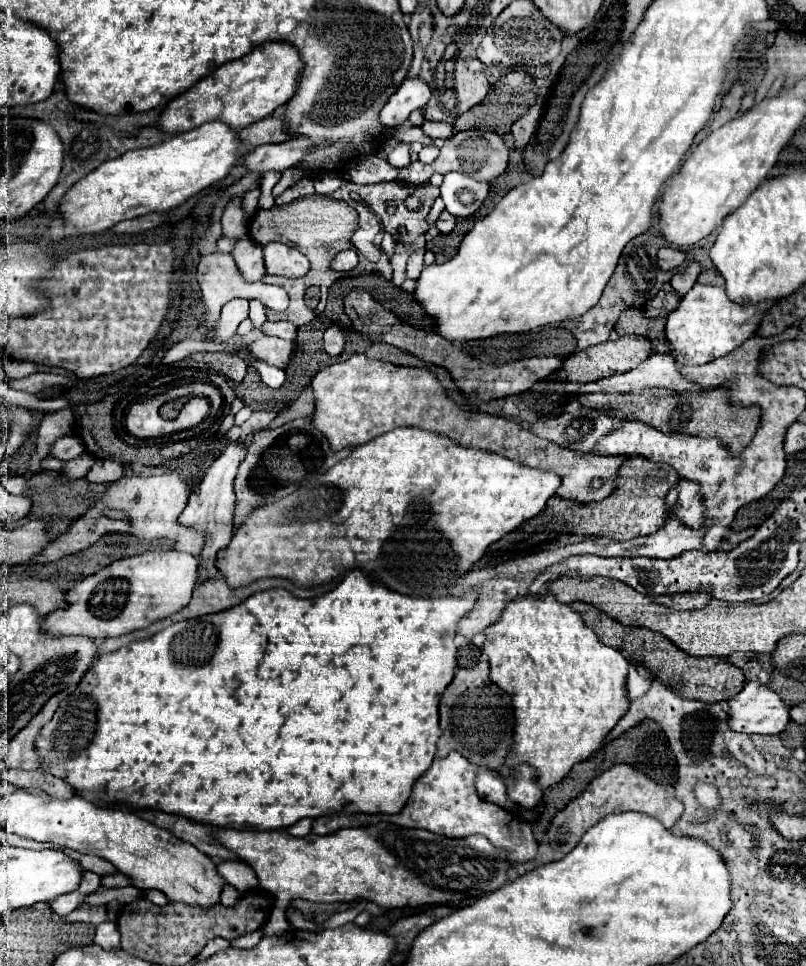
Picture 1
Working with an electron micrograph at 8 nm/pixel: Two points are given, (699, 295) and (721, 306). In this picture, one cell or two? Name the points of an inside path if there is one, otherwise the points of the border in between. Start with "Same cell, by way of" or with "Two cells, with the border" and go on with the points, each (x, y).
Same cell, by way of (711, 295)

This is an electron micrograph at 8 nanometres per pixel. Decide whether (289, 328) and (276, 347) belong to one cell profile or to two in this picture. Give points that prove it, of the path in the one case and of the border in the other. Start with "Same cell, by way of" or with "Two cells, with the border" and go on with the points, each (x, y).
Two cells, with the border (260, 334), (277, 336), (278, 338), (283, 338), (286, 340), (295, 340)

